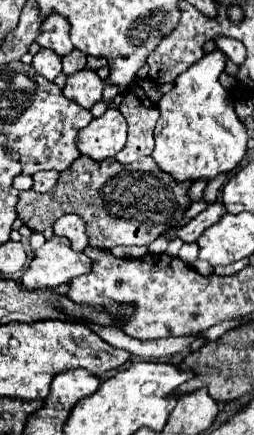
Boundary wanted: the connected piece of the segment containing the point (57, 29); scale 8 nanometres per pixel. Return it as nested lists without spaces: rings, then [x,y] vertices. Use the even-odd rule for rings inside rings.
[[[48,17],[40,27],[40,35],[36,37],[36,43],[40,47],[48,47],[64,57],[74,49],[68,29],[70,29],[68,21],[64,21],[62,17]]]

